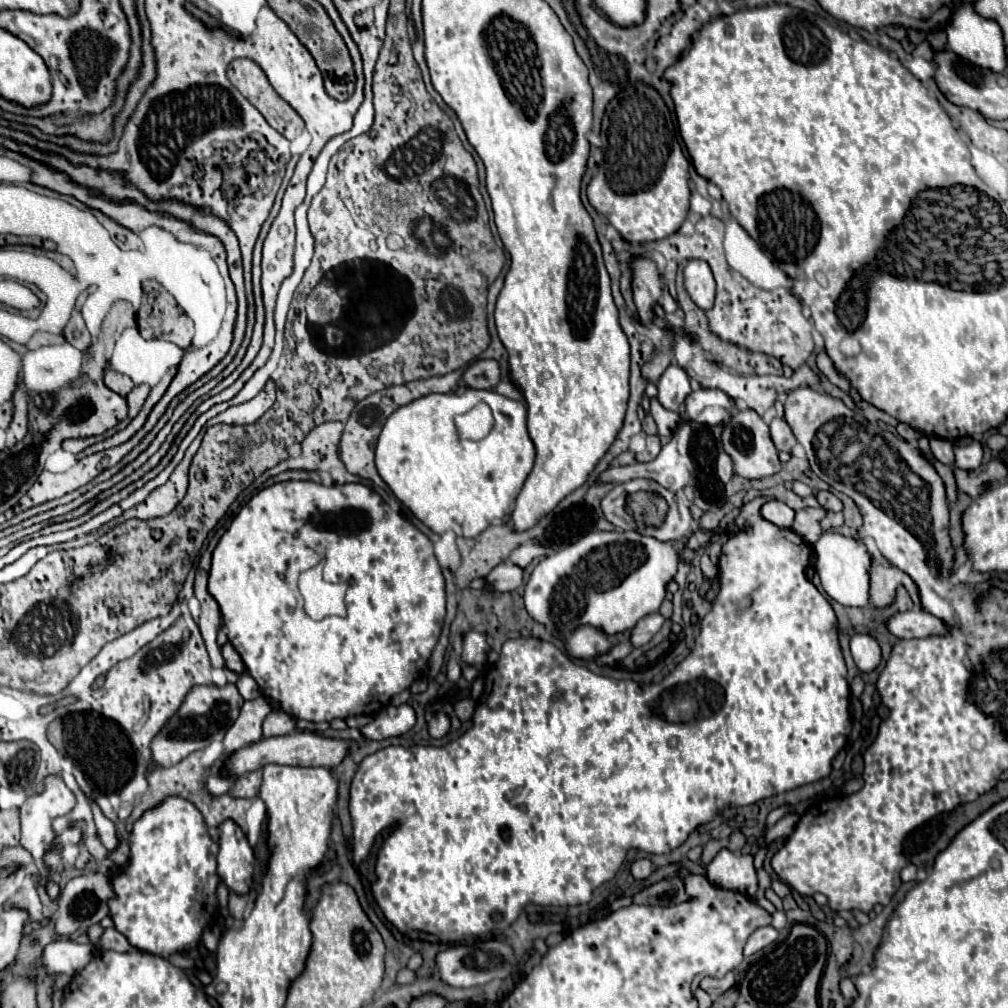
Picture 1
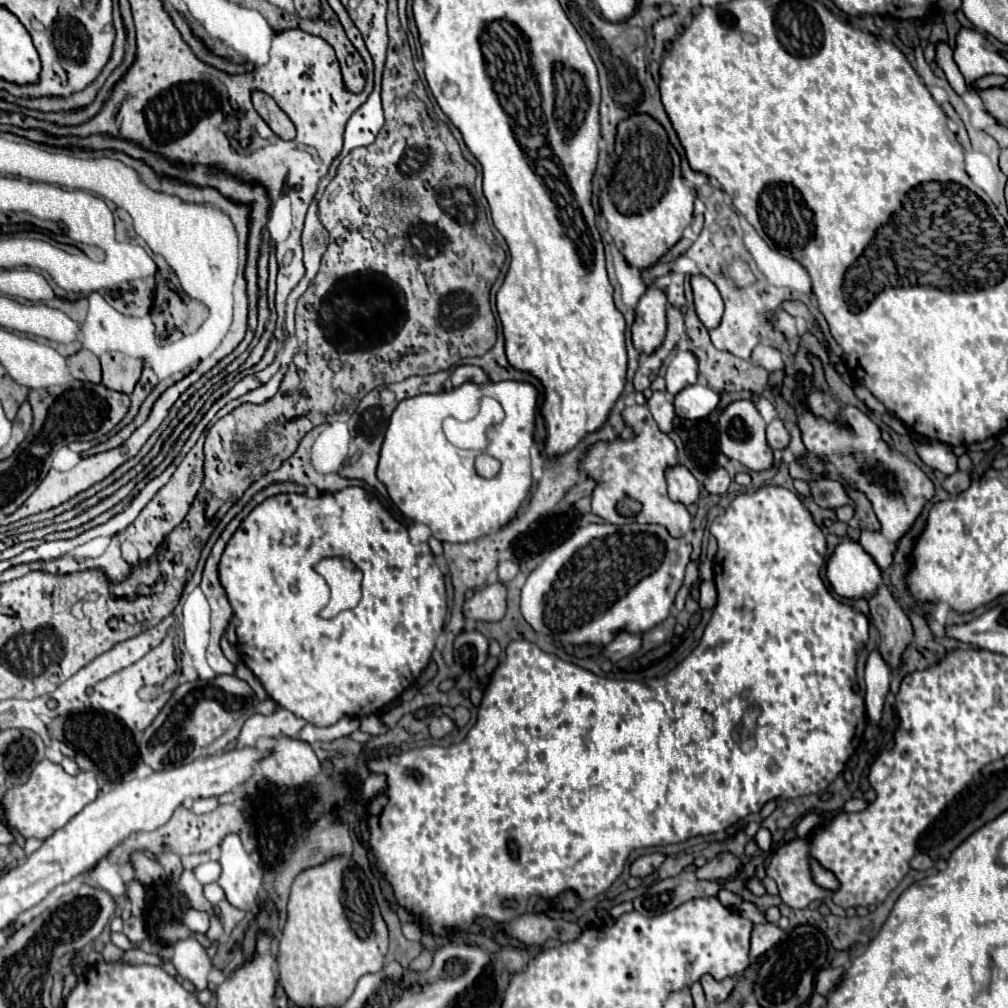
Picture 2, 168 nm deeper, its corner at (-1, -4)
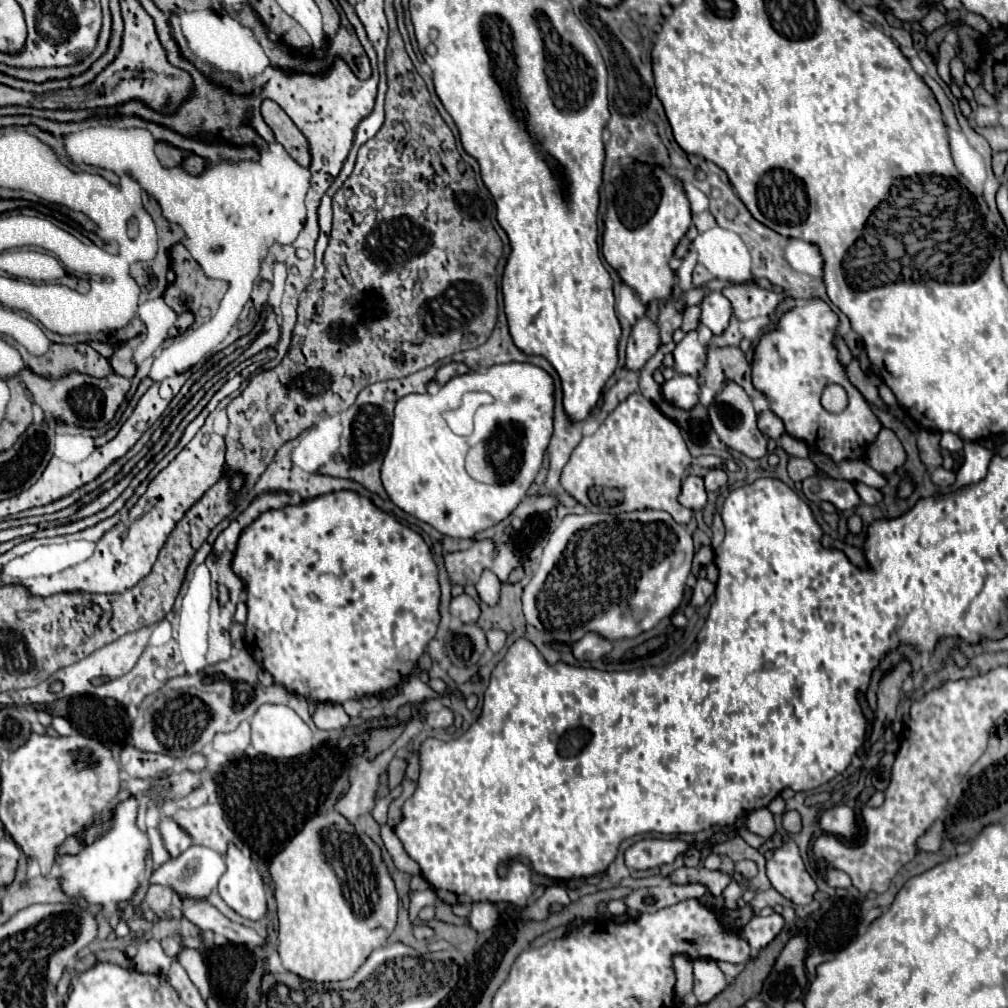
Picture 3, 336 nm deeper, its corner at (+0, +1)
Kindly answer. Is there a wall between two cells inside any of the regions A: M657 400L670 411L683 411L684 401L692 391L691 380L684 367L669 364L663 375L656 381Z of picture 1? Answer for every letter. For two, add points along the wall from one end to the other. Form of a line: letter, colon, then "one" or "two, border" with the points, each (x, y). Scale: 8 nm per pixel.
A: one

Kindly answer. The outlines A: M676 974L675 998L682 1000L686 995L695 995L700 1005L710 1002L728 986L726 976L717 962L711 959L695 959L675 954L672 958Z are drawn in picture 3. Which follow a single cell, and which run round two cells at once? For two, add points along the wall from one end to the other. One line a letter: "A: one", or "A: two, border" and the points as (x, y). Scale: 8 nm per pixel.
A: two, border (694, 961), (693, 977), (692, 992)

